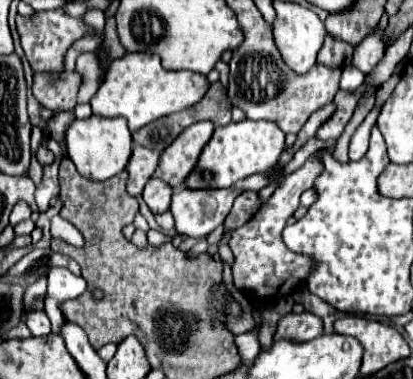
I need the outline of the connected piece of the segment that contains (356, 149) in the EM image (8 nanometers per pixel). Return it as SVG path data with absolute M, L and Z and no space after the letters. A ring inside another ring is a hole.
M373 107L371 113L365 117L365 121L357 127L355 135L351 137L351 143L349 143L349 159L351 161L359 161L367 153L369 133L371 133L371 127L375 125L377 117L379 117L379 111L381 111L381 107Z

